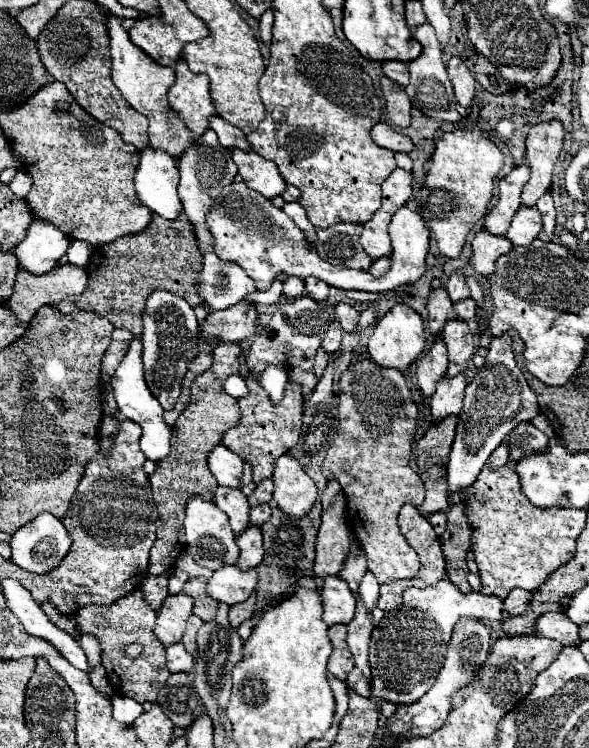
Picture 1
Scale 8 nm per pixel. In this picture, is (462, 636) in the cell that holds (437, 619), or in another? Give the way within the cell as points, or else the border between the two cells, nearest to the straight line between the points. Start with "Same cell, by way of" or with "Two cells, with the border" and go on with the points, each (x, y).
Two cells, with the border (416, 701), (420, 700), (430, 690), (440, 670), (444, 667), (447, 645), (457, 621), (463, 617), (476, 617), (484, 622)

